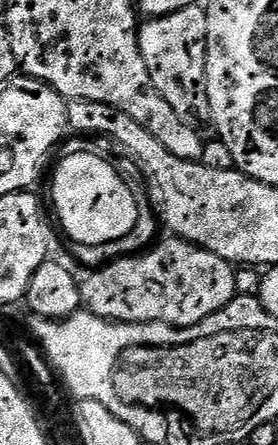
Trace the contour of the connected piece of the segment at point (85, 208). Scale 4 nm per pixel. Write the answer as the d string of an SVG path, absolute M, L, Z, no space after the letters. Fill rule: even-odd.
M77 152L57 168L53 176L53 204L56 219L65 232L86 249L120 244L134 235L141 220L141 208L124 175L93 152Z

